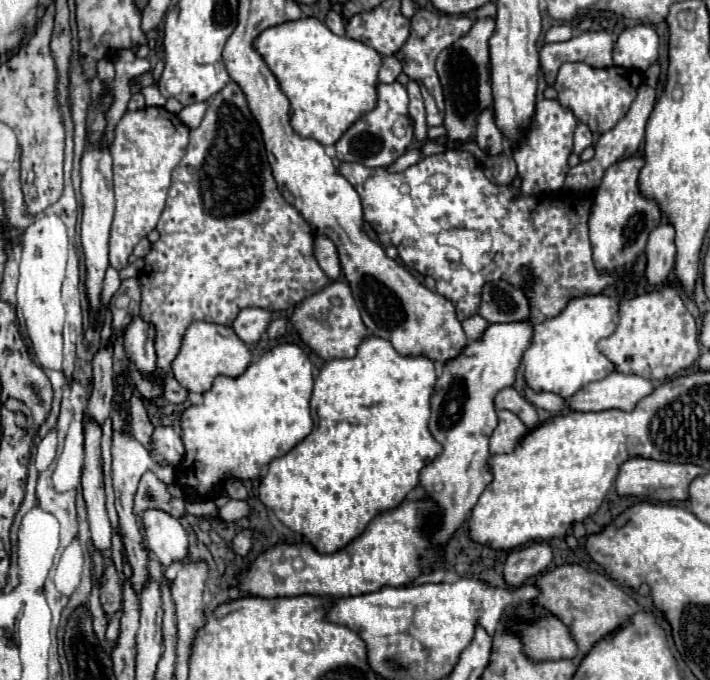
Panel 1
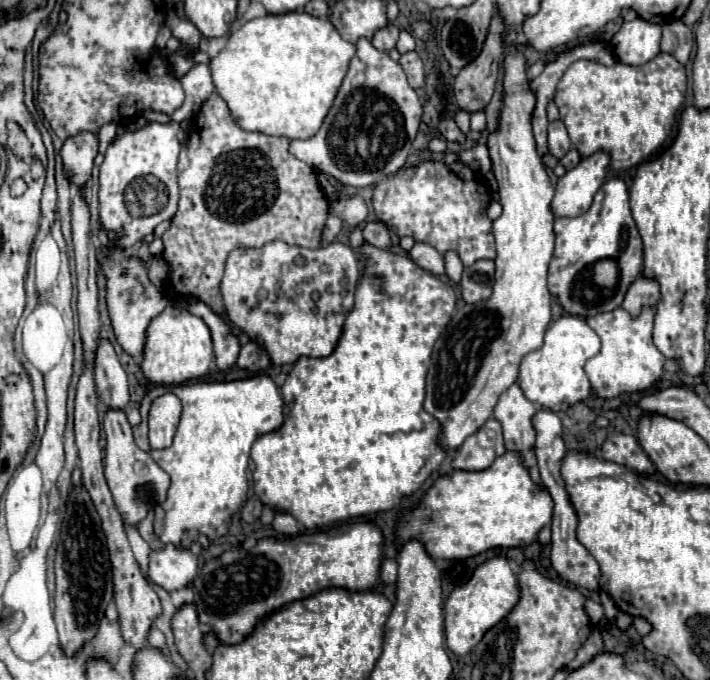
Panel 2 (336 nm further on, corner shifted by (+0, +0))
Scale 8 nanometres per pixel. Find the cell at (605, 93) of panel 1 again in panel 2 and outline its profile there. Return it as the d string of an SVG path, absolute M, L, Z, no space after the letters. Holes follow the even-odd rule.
M660 53L640 67L616 63L606 67L596 61L576 61L556 87L554 101L560 109L572 147L588 157L596 151L606 151L612 157L610 171L622 171L640 161L650 161L660 153L668 139L668 129L676 111L684 103L686 71L672 55Z

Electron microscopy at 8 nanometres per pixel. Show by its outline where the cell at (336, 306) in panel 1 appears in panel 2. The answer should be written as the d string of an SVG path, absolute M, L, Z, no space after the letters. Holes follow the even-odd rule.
M272 241L260 249L232 251L226 261L226 273L220 283L220 291L228 321L262 343L272 363L290 365L300 357L328 357L336 349L344 321L354 307L358 279L360 271L354 251L338 241L320 249L290 247L284 241Z

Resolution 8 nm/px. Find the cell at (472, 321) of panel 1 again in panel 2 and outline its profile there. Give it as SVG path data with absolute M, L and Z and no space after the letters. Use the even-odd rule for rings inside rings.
M454 251L446 253L444 261L446 261L446 277L448 277L452 283L460 285L460 279L462 279L462 261L458 259L458 255L456 255Z

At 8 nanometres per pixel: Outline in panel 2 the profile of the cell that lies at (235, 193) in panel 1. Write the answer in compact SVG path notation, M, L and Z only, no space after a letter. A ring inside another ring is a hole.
M212 93L208 97L198 115L192 119L188 143L180 151L180 203L176 215L170 221L170 227L162 235L162 257L170 267L164 289L170 297L190 295L204 301L214 313L226 315L220 295L220 279L224 277L224 265L230 251L264 247L266 243L276 239L296 247L320 247L322 231L328 219L328 199L318 183L314 169L308 167L304 161L296 159L288 151L288 147L290 143L286 137L270 137L266 133L250 133L240 129L232 119L226 101L218 93Z

